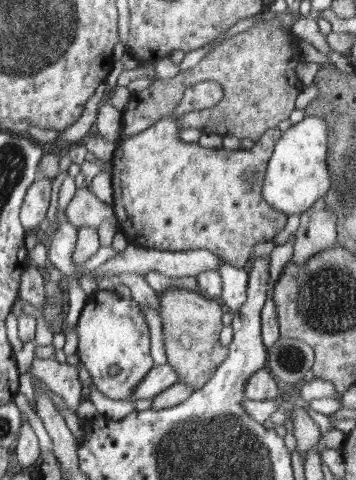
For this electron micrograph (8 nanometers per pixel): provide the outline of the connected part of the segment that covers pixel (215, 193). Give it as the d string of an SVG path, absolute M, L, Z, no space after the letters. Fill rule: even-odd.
M214 80L201 81L184 92L183 100L170 115L162 117L144 132L124 137L121 142L116 143L114 157L111 160L112 206L114 219L118 221L119 232L122 232L130 245L172 252L208 249L229 266L242 269L250 260L256 244L273 241L277 234L284 229L288 218L287 214L273 210L263 200L262 195L268 161L271 160L279 138L283 136L280 128L267 130L249 150L241 148L232 150L232 174L230 174L230 178L224 178L224 180L228 180L226 186L210 186L208 184L206 176L208 176L210 162L204 156L210 156L210 154L206 148L202 148L199 144L196 144L196 148L180 148L186 144L180 140L180 134L178 134L178 118L182 114L188 114L196 109L207 110L218 104L222 97L224 97L224 90L218 82ZM250 166L254 166L256 175L252 181L244 181L242 174Z

